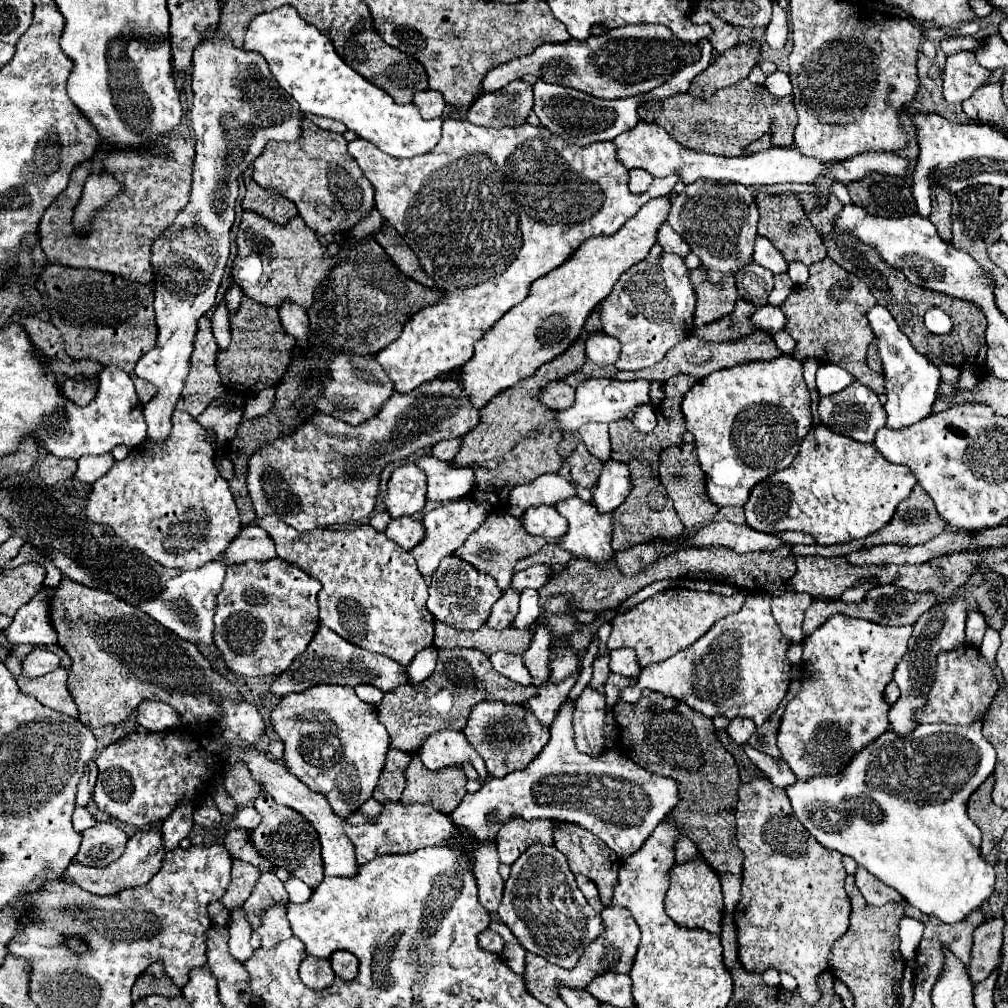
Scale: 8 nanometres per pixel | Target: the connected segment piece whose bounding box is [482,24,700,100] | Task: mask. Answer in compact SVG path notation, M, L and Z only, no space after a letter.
M622 26L602 32L600 36L590 36L584 42L572 38L562 44L542 44L530 56L510 60L490 70L482 80L482 92L498 92L512 80L532 74L544 78L546 82L570 86L596 98L628 98L654 90L696 60L700 60L700 50L678 40L666 26Z

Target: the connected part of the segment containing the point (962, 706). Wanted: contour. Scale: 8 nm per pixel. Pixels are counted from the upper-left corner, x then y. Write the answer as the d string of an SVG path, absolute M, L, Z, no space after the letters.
M960 646L950 652L940 652L936 656L936 674L930 692L926 694L926 706L914 710L916 724L946 722L946 724L972 724L974 720L984 720L988 706L998 692L998 680L990 662L980 654L978 646Z

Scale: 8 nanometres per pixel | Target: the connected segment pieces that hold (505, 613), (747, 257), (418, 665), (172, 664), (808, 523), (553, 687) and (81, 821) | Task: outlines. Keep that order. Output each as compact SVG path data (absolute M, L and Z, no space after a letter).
M508 588L504 596L492 606L492 614L486 622L490 628L508 628L512 626L512 620L518 612L518 596L520 592L514 592L514 588Z
M698 180L688 184L672 202L668 224L688 242L692 252L698 248L700 266L706 270L708 282L720 284L724 276L736 274L750 264L756 240L758 208L752 192L742 184L718 184Z
M430 646L416 654L412 664L408 666L408 676L412 678L412 682L422 682L434 672L434 666L436 666L436 648Z
M62 580L58 588L54 588L56 596L52 598L50 618L58 632L58 646L72 658L72 670L68 676L68 688L74 696L80 716L78 720L88 728L102 728L108 724L120 724L130 716L130 712L142 700L160 700L170 704L178 714L182 724L186 726L204 726L218 718L220 700L232 698L240 700L236 688L224 680L218 672L212 670L210 662L202 656L196 644L182 640L154 618L146 616L132 604L108 594L104 590L86 588L82 584L74 584L72 580Z
M818 422L804 436L800 452L790 468L768 476L750 490L748 502L744 504L744 516L746 524L758 532L774 534L794 530L814 536L818 544L842 544L884 528L890 522L896 506L906 496L910 496L914 484L916 478L910 470L906 470L906 466L888 462L872 444L862 444L848 436L838 436L836 432L830 432L830 428L822 426L822 422Z
M578 674L566 678L560 684L552 684L548 680L544 686L538 688L538 694L528 700L528 708L534 712L534 716L540 724L550 728L552 720L556 718L556 714L558 714L560 706L564 704L564 700L568 698L568 692L576 684L576 680L578 680Z
M76 806L74 814L72 814L72 824L74 824L74 830L76 832L84 832L86 828L94 826L96 824L96 818L82 806Z

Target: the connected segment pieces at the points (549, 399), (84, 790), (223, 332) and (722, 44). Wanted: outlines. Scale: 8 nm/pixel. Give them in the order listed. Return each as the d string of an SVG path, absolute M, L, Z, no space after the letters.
M562 380L550 382L546 384L546 388L540 390L538 400L550 410L564 410L574 404L574 388Z
M86 768L86 770L84 770L84 776L80 778L80 784L78 784L76 802L78 802L78 804L82 804L82 806L86 806L90 798L92 798L92 794L90 794L90 786L88 786L88 768Z
M222 302L216 308L216 312L212 314L212 330L214 330L214 338L216 338L220 350L226 350L230 344L230 324L228 324L224 308L226 308L226 304Z
M708 10L708 24L714 28L714 34L710 38L710 44L714 46L716 52L726 52L728 48L734 48L738 44L738 28L734 24L724 22L718 16L710 18L710 10Z

